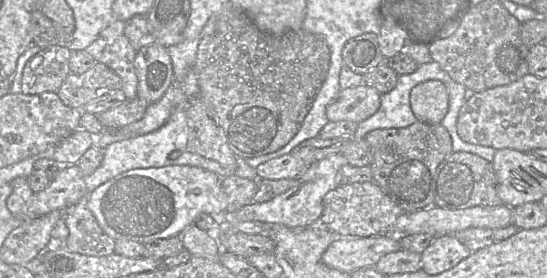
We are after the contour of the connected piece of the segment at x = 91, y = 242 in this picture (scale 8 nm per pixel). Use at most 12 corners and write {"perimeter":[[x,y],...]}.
{"perimeter":[[88,196],[61,212],[67,250],[88,256],[114,253],[89,210]]}

